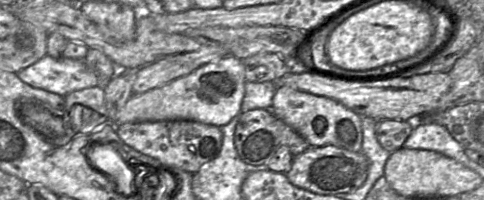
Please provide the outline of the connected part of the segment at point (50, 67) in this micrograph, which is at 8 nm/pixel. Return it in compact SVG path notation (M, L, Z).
M43 58L16 73L29 86L62 97L85 88L100 86L97 76L86 66L84 59Z

